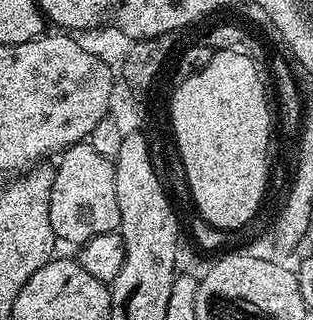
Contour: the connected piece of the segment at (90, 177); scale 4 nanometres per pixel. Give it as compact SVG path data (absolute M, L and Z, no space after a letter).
M90 141L74 143L58 156L49 201L49 221L56 240L63 242L64 239L74 245L88 243L101 233L119 231L121 209L117 205L115 164L108 156L97 153Z

